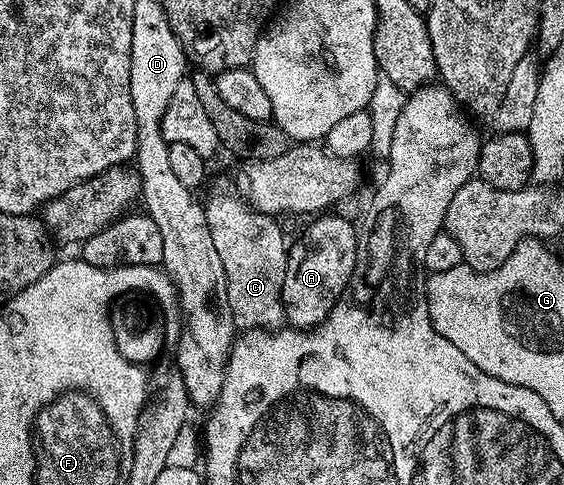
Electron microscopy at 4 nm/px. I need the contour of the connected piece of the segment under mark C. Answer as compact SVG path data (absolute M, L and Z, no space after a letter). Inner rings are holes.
M221 181L216 185L208 199L205 199L204 206L205 214L207 215L207 225L211 227L211 239L215 239L215 251L219 251L219 260L223 262L223 271L227 271L227 300L231 303L231 315L233 316L233 321L237 324L238 330L276 330L278 326L285 321L285 308L281 302L281 296L283 295L283 275L287 275L287 259L289 258L285 233L279 226L277 226L276 221L278 220L272 214L259 212L255 209L251 204L249 204L248 200L245 200L239 193L237 195L233 191L232 185L227 181Z

